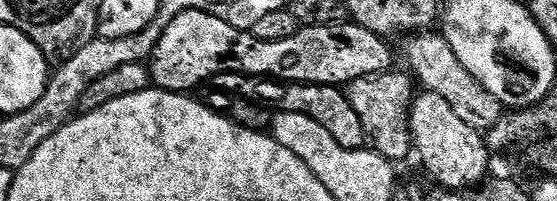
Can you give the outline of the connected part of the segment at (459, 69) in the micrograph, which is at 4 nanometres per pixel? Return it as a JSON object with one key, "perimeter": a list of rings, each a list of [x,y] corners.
{"perimeter":[[[415,33],[407,40],[409,41],[406,44],[406,56],[413,69],[410,70],[415,79],[419,83],[422,82],[425,91],[442,96],[457,113],[457,117],[472,128],[485,132],[495,126],[504,113],[503,105],[460,64],[454,50],[450,48],[450,44],[441,33]]]}

